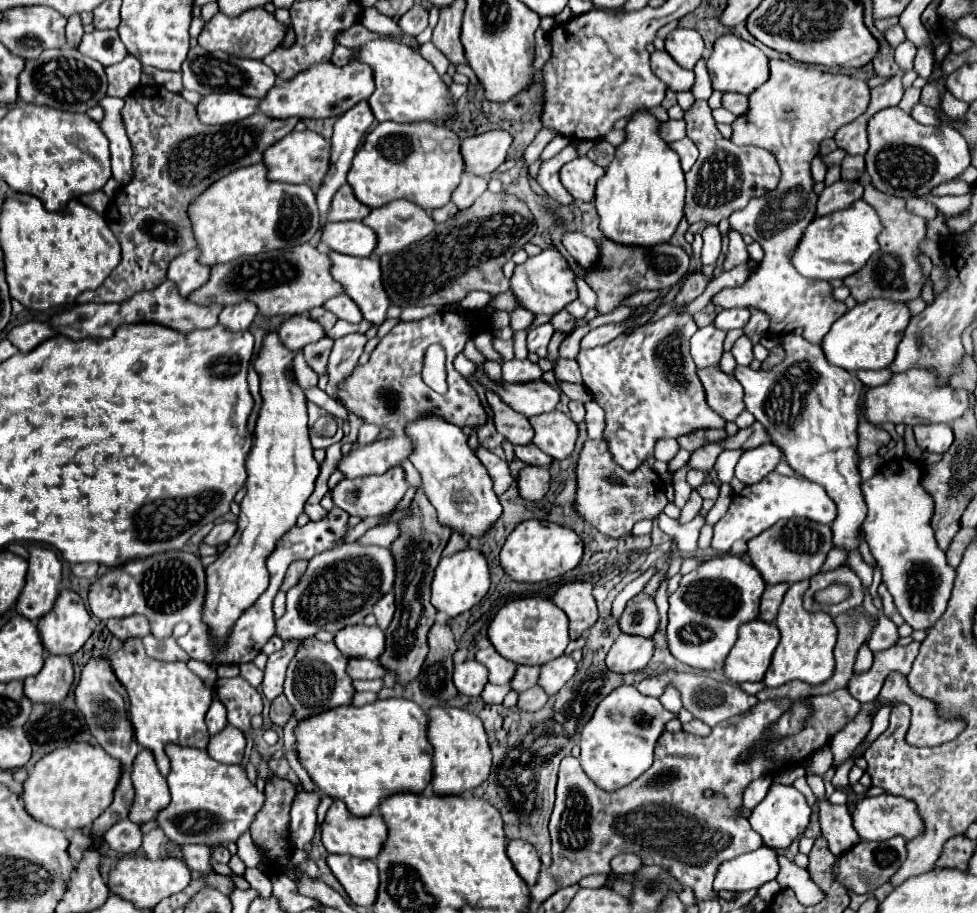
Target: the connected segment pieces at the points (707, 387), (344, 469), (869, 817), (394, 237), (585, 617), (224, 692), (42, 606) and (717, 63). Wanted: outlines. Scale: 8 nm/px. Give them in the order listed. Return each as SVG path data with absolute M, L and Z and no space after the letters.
M720 366L698 370L698 378L702 380L708 406L724 420L736 420L736 416L744 410L744 388L740 382L736 382L734 376L722 372Z
M390 436L368 446L354 446L350 454L342 456L338 470L344 478L360 478L370 474L384 474L388 468L402 464L412 452L412 442L406 436Z
M882 794L882 796L868 796L862 798L852 814L854 828L858 830L860 838L864 840L886 840L894 836L902 836L904 840L912 840L924 832L924 820L918 814L916 802L904 798L904 796L892 796L892 794Z
M408 200L388 202L388 206L374 208L364 222L378 234L376 256L404 250L406 246L428 236L436 222L428 212Z
M570 582L558 588L554 596L554 604L564 610L570 620L570 638L580 638L588 628L592 628L598 620L596 600L592 596L590 582Z
M242 676L218 678L214 686L216 696L228 710L228 722L242 732L250 730L250 718L262 712L262 698Z
M30 546L26 586L16 602L16 612L28 620L40 620L46 616L58 598L58 586L62 582L62 562L52 548Z
M726 34L714 42L714 52L708 58L708 74L710 74L714 90L740 92L748 96L752 90L756 90L760 84L768 80L768 58L764 56L760 48L742 40L740 36Z

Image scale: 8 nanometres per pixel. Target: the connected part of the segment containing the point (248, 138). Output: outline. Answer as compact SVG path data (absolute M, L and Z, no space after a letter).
M138 86L124 98L122 108L124 126L134 150L132 156L132 180L128 186L120 186L110 200L110 206L106 210L106 222L114 236L118 238L122 246L122 260L116 266L116 270L104 280L104 286L100 290L86 290L76 298L78 304L84 302L122 302L132 298L136 292L152 290L158 284L166 280L166 270L170 260L176 254L188 252L196 248L196 240L192 236L192 224L188 220L188 204L194 200L200 192L204 192L216 178L222 178L224 174L230 174L232 170L258 164L262 162L262 154L266 148L272 146L272 142L278 142L286 134L290 134L298 122L298 118L286 118L286 120L274 120L260 112L252 114L250 118L244 118L234 124L224 126L206 126L198 120L196 108L186 102L180 94L168 92L162 86Z

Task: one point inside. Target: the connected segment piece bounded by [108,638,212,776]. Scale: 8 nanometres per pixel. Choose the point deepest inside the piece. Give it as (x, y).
(168, 701)

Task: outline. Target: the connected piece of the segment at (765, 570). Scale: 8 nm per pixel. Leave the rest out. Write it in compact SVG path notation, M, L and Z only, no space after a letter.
M788 518L776 522L772 528L764 530L764 534L752 538L748 542L748 556L752 564L760 570L766 584L778 582L800 582L816 576L832 548L832 530L826 524L818 524L806 518Z

